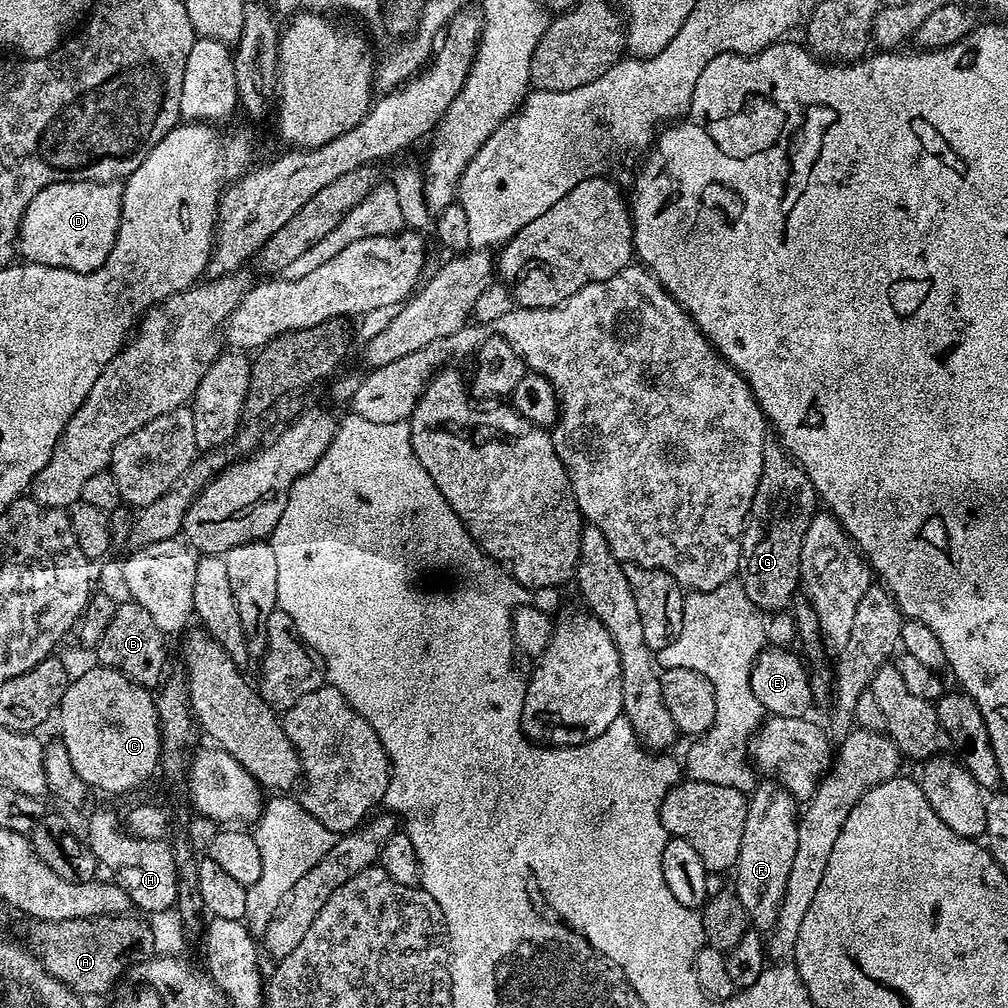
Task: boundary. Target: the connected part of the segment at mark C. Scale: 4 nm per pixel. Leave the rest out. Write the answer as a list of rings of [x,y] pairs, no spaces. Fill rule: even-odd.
[[[92,666],[89,672],[84,672],[80,677],[73,679],[69,683],[68,688],[64,691],[64,697],[60,700],[58,709],[58,720],[60,716],[60,734],[59,739],[64,742],[67,753],[70,754],[71,765],[77,771],[78,778],[82,780],[89,789],[100,792],[132,792],[135,788],[140,788],[155,772],[160,768],[160,723],[158,722],[158,714],[156,713],[156,701],[153,693],[149,689],[138,686],[134,682],[130,682],[130,678],[126,678],[122,674],[118,674],[109,668],[101,668]]]

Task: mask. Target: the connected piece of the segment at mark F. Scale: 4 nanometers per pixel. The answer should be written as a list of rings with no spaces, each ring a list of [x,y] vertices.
[[[768,778],[763,782],[748,796],[746,826],[742,826],[742,842],[734,869],[734,893],[745,907],[749,925],[767,934],[778,922],[786,882],[790,882],[790,865],[798,850],[798,802],[775,780]]]

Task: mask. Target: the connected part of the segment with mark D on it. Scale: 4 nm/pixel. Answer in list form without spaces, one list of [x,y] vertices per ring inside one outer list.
[[[67,180],[46,186],[26,206],[26,214],[20,223],[18,252],[27,263],[65,268],[75,272],[93,272],[106,262],[116,241],[120,215],[122,214],[123,187],[116,182],[94,182],[93,180]]]

